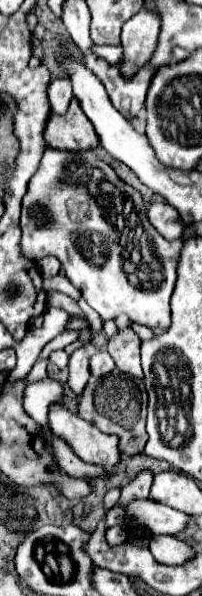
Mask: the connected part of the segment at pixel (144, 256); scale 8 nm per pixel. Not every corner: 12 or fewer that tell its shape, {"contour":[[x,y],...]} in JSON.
{"contour":[[46,147],[22,251],[104,321],[168,329],[174,261],[94,151]]}

